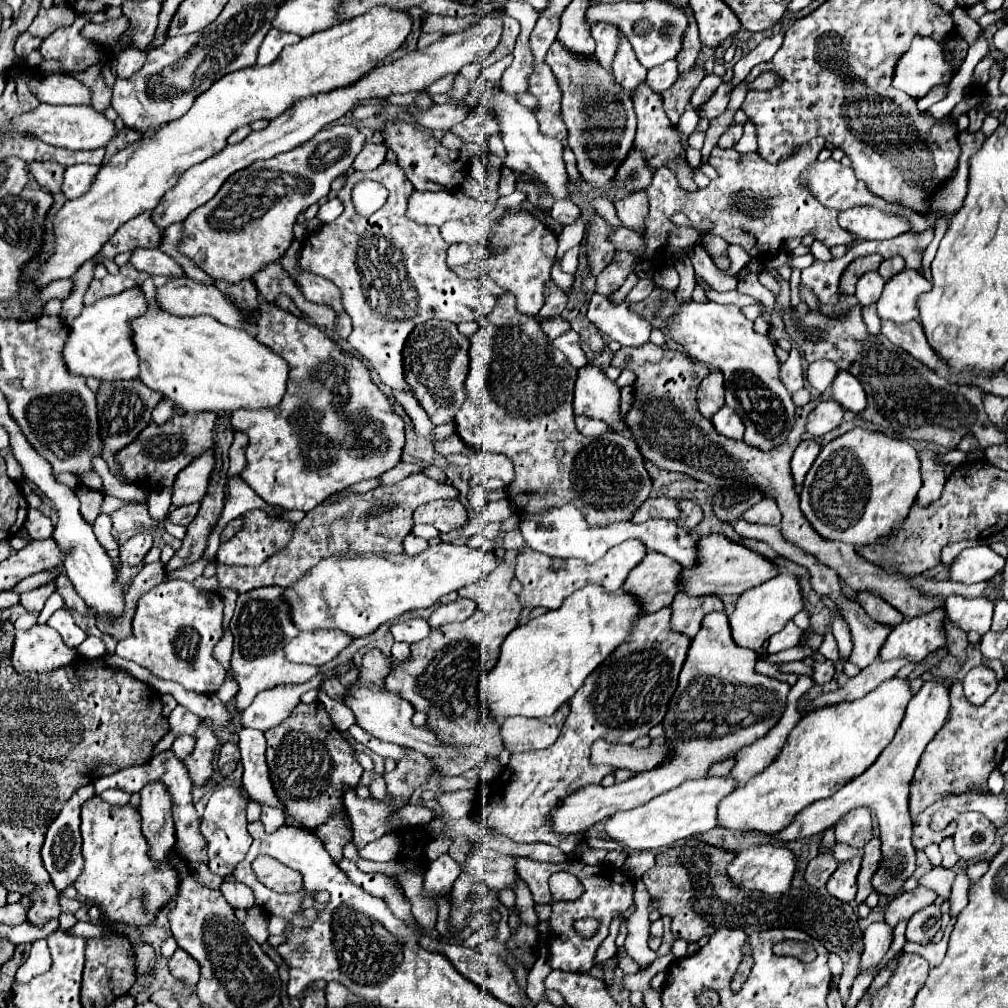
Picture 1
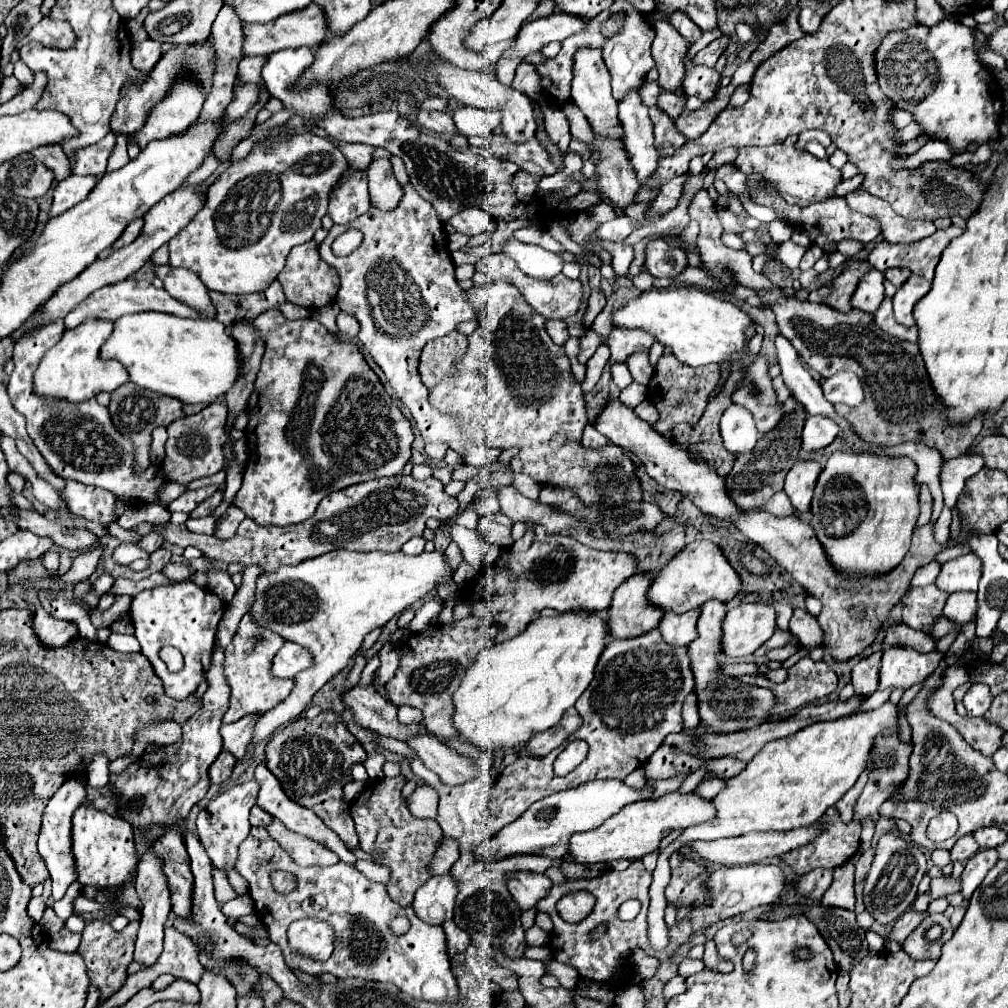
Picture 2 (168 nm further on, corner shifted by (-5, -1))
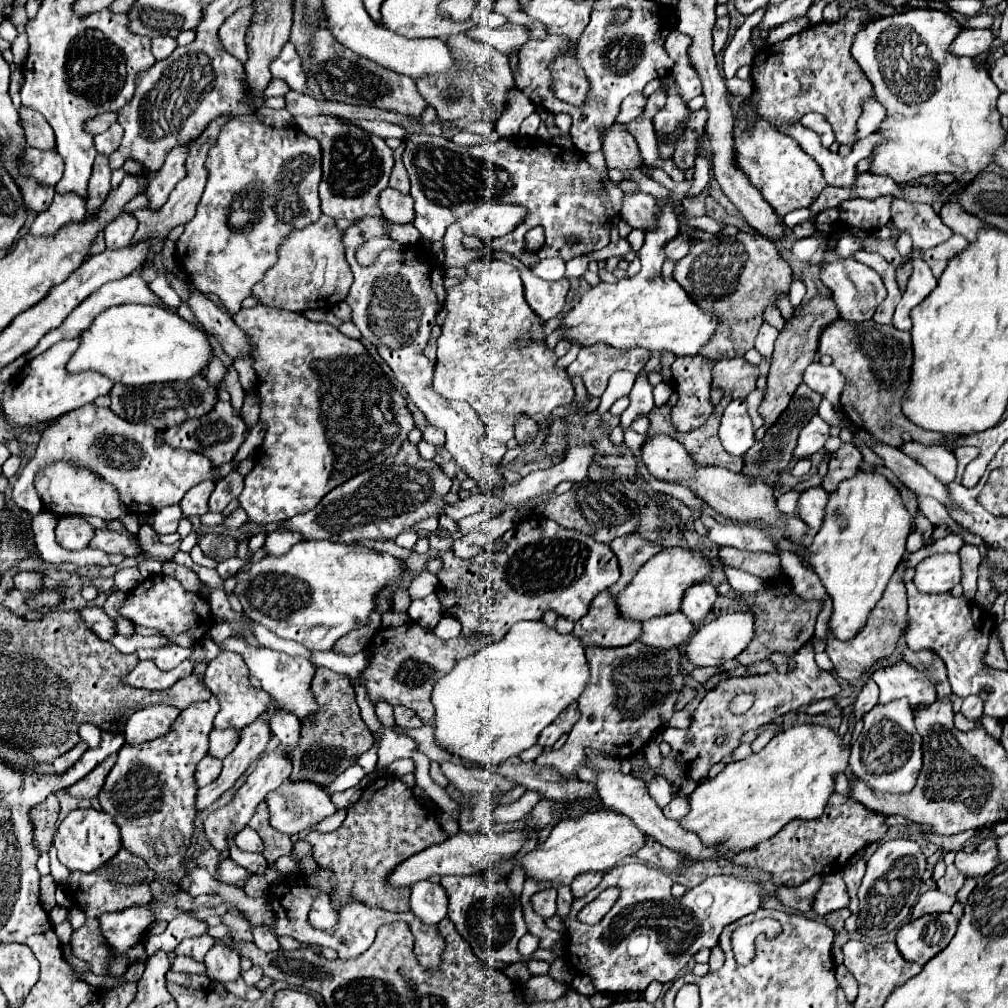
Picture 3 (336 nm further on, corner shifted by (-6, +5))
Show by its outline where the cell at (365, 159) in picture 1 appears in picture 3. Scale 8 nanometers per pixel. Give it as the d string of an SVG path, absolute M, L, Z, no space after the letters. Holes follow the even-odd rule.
M385 187L379 195L381 213L393 223L409 223L415 219L413 211L413 197L399 193L393 187Z

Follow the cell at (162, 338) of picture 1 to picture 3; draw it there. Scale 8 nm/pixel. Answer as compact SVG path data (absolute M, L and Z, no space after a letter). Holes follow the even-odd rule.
M117 305L103 311L91 325L91 329L83 331L83 341L77 353L67 363L71 373L95 369L115 383L125 385L149 385L149 383L169 383L169 381L189 381L195 375L203 375L213 357L213 347L207 339L207 333L199 329L195 323L185 321L179 313L173 313L163 307L151 305Z

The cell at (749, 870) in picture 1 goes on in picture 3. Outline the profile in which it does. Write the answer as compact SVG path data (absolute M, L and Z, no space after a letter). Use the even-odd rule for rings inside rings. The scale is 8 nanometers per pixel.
M625 863L609 869L591 893L573 899L569 913L577 913L607 887L617 887L619 899L597 925L585 927L583 923L569 919L569 915L565 921L565 959L579 973L589 975L595 989L601 993L639 993L645 991L651 981L675 981L677 973L699 949L717 945L725 925L759 909L763 891L763 883L749 877L713 875L689 889L683 897L673 899L673 879L661 875L659 867Z

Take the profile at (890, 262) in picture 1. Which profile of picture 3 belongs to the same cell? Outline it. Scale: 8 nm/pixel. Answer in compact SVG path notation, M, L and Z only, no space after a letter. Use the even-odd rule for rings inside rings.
M905 261L903 265L897 267L897 283L899 283L899 289L901 289L901 291L905 289L905 283L907 283L911 271L913 271L913 263L911 263L911 261Z

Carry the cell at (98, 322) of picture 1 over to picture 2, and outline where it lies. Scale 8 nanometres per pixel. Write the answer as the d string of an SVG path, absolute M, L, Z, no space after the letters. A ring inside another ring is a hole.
M86 321L80 327L66 331L64 337L60 339L60 343L56 343L42 357L42 361L34 373L34 393L38 397L80 403L80 401L96 397L102 391L112 393L122 383L126 383L128 373L118 361L100 359L100 347L106 343L110 333L112 333L110 321Z

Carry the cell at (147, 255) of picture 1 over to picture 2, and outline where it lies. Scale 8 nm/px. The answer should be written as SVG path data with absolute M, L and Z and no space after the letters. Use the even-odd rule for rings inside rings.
M170 265L154 267L154 271L156 271L156 277L164 281L164 289L174 299L188 303L188 307L194 307L194 311L198 311L200 317L210 317L210 319L216 317L216 309L198 275L194 275L188 269L170 267Z

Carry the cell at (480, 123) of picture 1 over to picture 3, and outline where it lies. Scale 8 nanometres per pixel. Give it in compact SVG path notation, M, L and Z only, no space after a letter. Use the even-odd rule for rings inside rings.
M327 29L315 31L313 41L313 67L311 77L321 85L321 91L329 101L341 101L351 105L373 105L387 111L397 111L401 115L421 119L423 111L427 109L427 101L417 91L415 79L395 73L387 67L375 65L373 61L359 57L351 49L333 41L333 35Z

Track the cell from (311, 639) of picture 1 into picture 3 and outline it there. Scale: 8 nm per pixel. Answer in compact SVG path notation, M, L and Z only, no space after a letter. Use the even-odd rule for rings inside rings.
M225 639L223 645L227 645L227 649L243 653L247 657L247 665L251 669L251 675L261 683L263 689L267 689L267 693L271 693L271 697L275 699L275 705L289 709L289 713L295 713L301 721L305 721L305 717L309 717L311 713L315 713L317 705L311 697L311 679L313 679L313 665L299 655L287 655L287 653L279 653L275 649L251 649L247 647L245 641L241 639Z

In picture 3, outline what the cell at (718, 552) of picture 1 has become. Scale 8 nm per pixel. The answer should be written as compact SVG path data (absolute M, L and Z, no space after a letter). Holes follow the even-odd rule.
M669 547L651 557L633 577L633 581L617 595L617 605L623 617L635 621L647 621L657 615L675 613L681 609L685 591L701 581L709 581L713 573L713 565L709 557L695 549L683 547Z

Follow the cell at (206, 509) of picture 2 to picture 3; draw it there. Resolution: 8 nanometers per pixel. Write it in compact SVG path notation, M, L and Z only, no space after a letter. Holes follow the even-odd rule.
M237 471L229 473L227 477L215 483L215 491L209 497L209 511L221 513L229 505L229 501L239 497L241 491L243 491L243 475Z

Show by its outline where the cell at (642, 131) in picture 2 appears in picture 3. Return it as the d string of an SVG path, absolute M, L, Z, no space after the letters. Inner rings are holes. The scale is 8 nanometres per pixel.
M641 165L641 171L647 171L649 177L669 189L669 201L657 199L657 215L655 227L645 231L645 245L641 247L641 271L633 279L621 279L617 285L599 283L589 293L581 297L581 301L567 313L563 319L563 327L567 327L567 339L577 341L581 345L595 345L607 343L617 349L629 347L645 347L649 351L673 351L675 355L695 357L715 335L719 317L711 315L709 311L701 309L689 293L673 279L663 279L661 265L665 261L663 249L665 245L679 233L677 213L673 209L675 201L685 199L687 191L691 189L691 181L675 183L657 167Z

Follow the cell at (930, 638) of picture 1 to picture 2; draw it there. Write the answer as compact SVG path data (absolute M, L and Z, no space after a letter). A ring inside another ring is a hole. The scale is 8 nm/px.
M884 647L884 653L882 653L882 663L880 663L880 691L884 689L910 689L912 685L920 685L926 681L926 677L930 677L930 673L936 669L938 661L942 659L944 655L938 653L938 651L932 651L932 653L926 653L926 655L920 655L918 651L910 649L910 647Z

